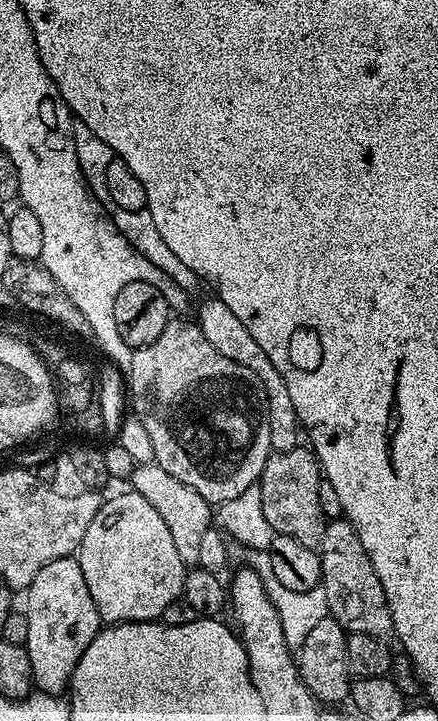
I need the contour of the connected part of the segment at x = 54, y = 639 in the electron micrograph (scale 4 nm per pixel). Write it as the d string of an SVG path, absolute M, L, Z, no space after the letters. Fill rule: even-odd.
M75 555L58 558L42 566L42 570L34 574L34 582L26 589L26 596L26 615L30 626L26 647L33 685L41 692L60 696L63 688L65 691L69 687L86 646L90 646L100 633L102 621L98 606L94 606L94 598L90 598L86 577Z

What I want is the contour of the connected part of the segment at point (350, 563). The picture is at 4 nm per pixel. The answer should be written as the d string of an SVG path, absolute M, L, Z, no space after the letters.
M343 518L327 521L318 551L320 584L326 592L328 615L336 619L349 633L361 632L387 641L393 631L386 590L382 590L382 582L378 574L374 574L370 554L366 554L366 546L362 546L362 538L358 538L352 523Z

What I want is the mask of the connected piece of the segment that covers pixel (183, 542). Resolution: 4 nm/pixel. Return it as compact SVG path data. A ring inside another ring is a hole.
M155 462L141 464L134 469L130 488L131 491L142 494L142 498L146 498L146 502L150 502L154 510L158 510L162 522L166 522L166 527L169 528L170 535L174 538L178 558L182 558L184 565L198 565L198 549L202 538L206 535L206 530L214 524L213 505L209 504L206 498L202 498L198 490L186 486L186 482L178 482L174 474L166 474L166 470L162 470L162 466Z

